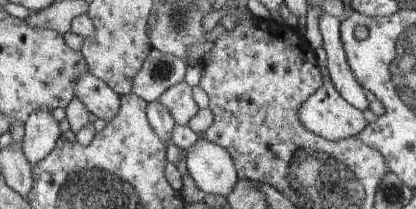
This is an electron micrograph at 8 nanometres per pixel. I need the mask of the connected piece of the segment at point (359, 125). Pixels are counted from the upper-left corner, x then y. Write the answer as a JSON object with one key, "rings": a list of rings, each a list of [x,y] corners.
{"rings":[[[315,42],[314,50],[317,55],[320,69],[324,75],[324,83],[316,93],[313,93],[308,99],[306,99],[306,101],[301,103],[298,113],[300,123],[303,124],[304,128],[308,128],[308,131],[322,136],[324,139],[329,139],[332,142],[337,142],[346,138],[358,137],[358,135],[362,133],[369,124],[364,118],[363,111],[354,107],[351,103],[348,103],[327,77],[329,75],[327,68],[327,55],[320,42]]]}

